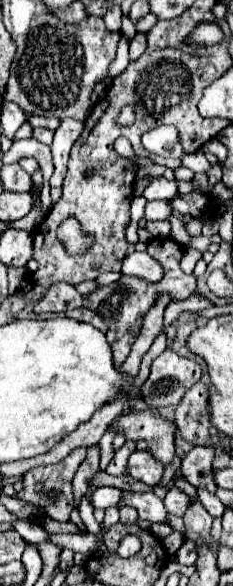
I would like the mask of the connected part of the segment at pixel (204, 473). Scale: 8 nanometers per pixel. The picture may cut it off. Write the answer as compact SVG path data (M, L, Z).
M193 447L181 463L181 473L187 483L193 487L201 487L215 493L217 487L211 477L211 461L213 461L215 449L213 447Z

